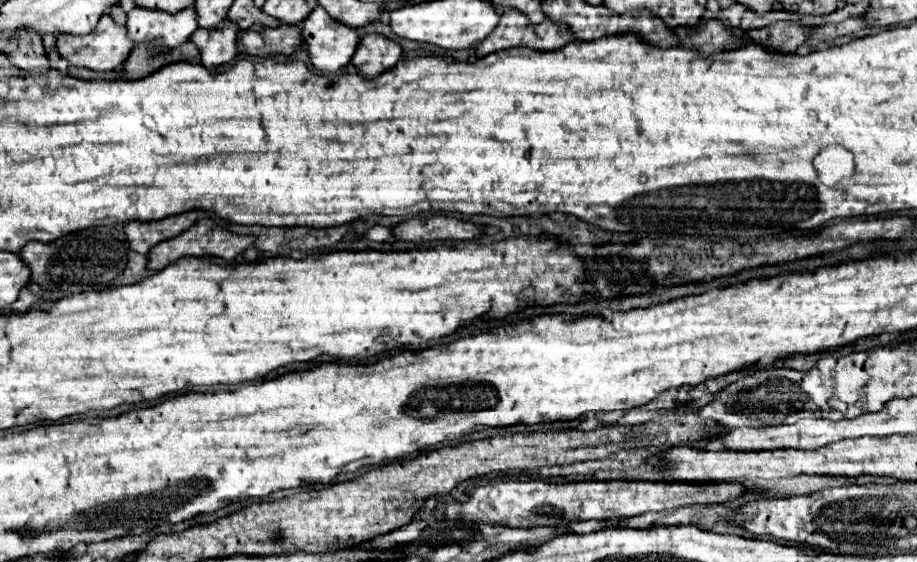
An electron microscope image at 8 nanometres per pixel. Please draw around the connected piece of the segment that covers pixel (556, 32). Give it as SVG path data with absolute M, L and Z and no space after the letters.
M506 9L500 15L500 25L476 45L476 55L486 57L488 53L512 49L512 47L528 47L536 51L556 51L572 41L572 31L560 23L544 21L540 25L532 25L520 11Z

